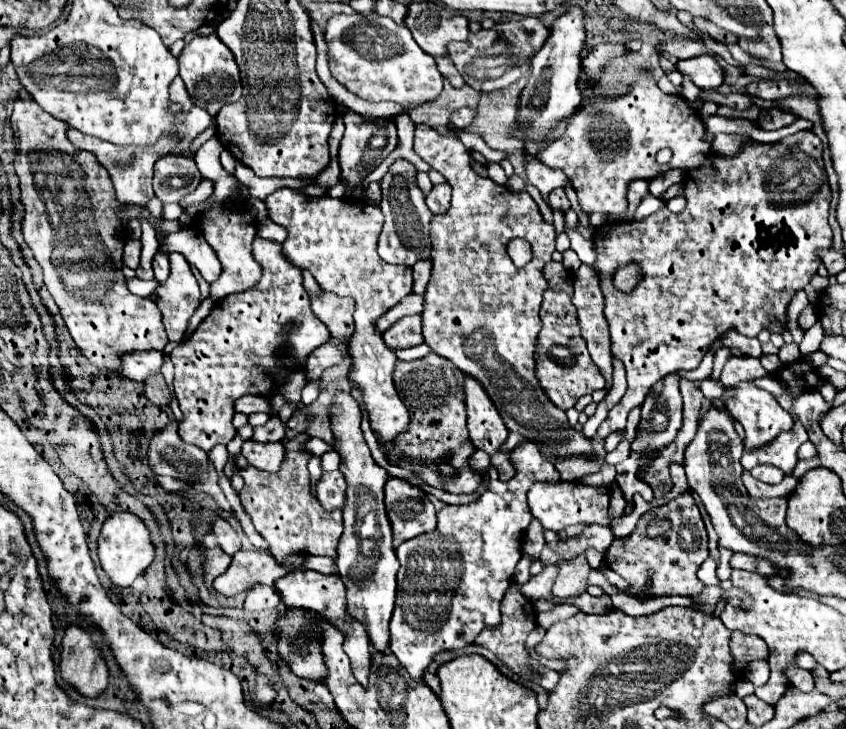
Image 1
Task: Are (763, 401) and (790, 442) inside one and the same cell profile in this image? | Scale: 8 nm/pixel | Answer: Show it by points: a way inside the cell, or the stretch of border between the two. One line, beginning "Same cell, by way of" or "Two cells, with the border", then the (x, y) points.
Two cells, with the border (745, 449), (750, 452), (766, 447), (780, 434), (792, 431), (794, 420), (791, 414)

